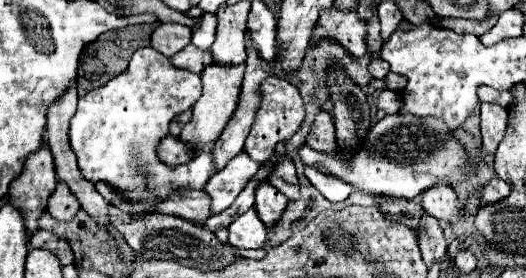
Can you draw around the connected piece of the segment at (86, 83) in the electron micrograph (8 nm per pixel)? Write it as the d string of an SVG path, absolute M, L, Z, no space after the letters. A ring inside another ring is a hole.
M159 22L155 24L139 24L139 26L127 26L127 28L119 28L115 32L105 32L101 38L97 38L95 42L87 44L83 48L83 54L81 54L81 60L79 60L79 72L77 72L77 90L79 90L79 96L85 96L89 90L93 88L99 88L103 86L107 80L111 80L113 76L121 74L127 70L127 64L129 64L129 58L131 54L141 48L141 46L149 46L149 40L151 40L151 34L155 32L155 28L159 26ZM111 34L121 34L119 38L113 38Z

